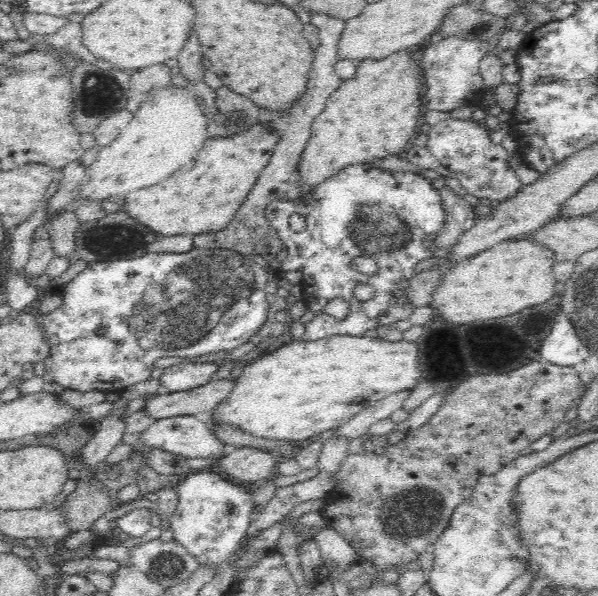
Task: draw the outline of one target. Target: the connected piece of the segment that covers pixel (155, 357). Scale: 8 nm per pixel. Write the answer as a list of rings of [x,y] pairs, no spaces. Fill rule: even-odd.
[[[194,248],[185,253],[146,253],[143,257],[137,259],[124,259],[117,261],[94,262],[88,265],[82,273],[79,273],[62,290],[62,305],[47,314],[40,316],[40,326],[45,334],[45,339],[49,343],[50,353],[42,361],[45,364],[44,382],[57,383],[64,387],[64,390],[76,390],[80,392],[100,391],[103,393],[120,393],[130,385],[149,380],[152,375],[152,369],[166,368],[178,363],[187,361],[191,357],[200,357],[209,353],[218,353],[218,351],[232,351],[240,345],[250,343],[250,337],[257,335],[258,330],[268,317],[268,311],[271,306],[270,297],[264,292],[266,283],[271,275],[266,268],[258,263],[244,257],[242,254],[230,249],[204,249]],[[98,327],[106,328],[104,334],[100,335],[96,331]]]

